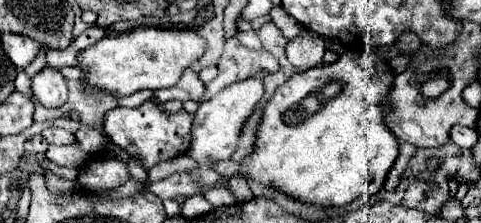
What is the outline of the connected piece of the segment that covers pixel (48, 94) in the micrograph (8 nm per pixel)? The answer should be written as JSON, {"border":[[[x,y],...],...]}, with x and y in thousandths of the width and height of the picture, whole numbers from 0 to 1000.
{"border":[[[89,300],[69,354],[64,399],[77,453],[85,453],[94,480],[123,480],[139,453],[139,381],[127,318],[110,300]]]}

